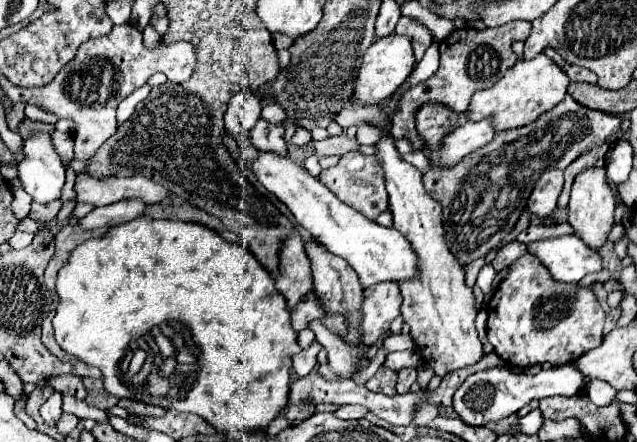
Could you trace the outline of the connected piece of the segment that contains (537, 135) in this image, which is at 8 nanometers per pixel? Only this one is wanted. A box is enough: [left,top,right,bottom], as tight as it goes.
[423,95,621,267]

